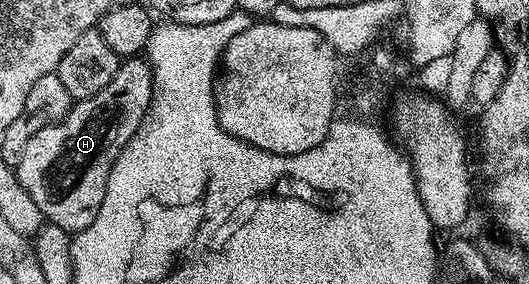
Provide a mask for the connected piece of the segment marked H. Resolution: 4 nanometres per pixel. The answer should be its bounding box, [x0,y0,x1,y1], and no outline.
[16,56,153,235]

